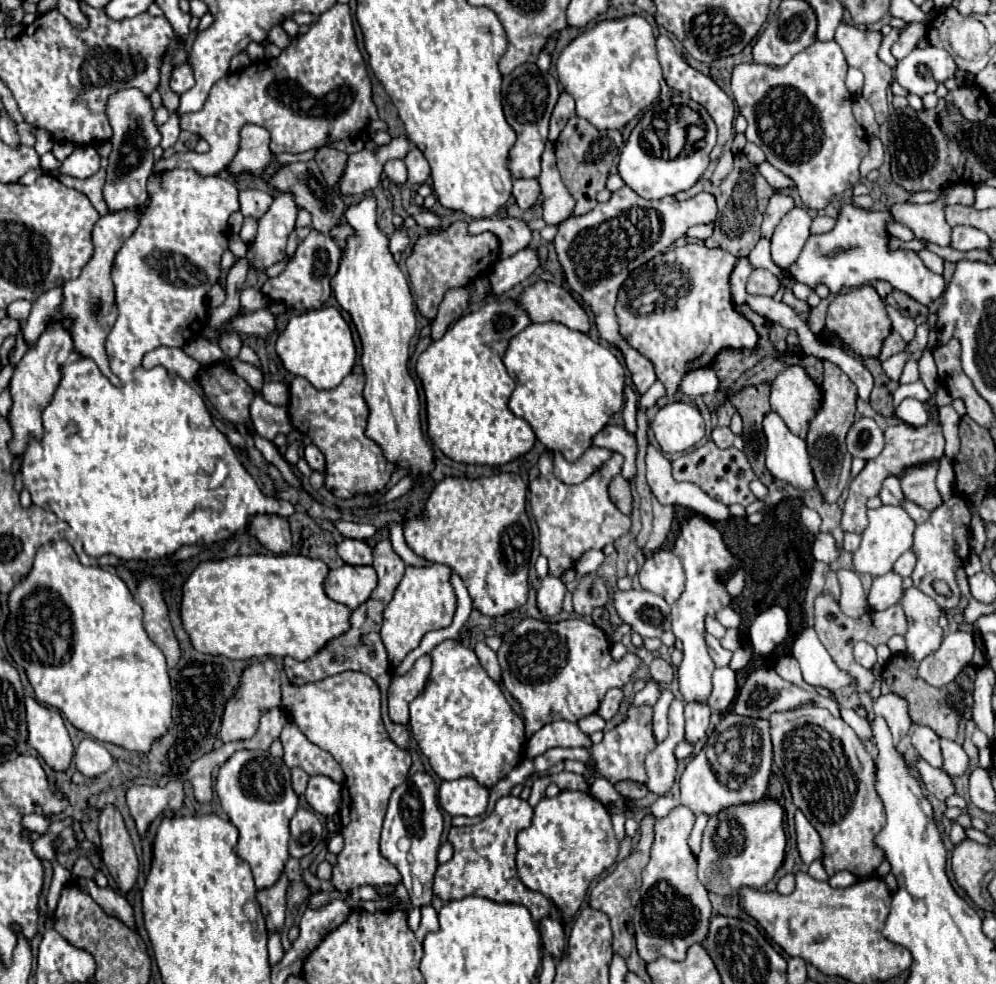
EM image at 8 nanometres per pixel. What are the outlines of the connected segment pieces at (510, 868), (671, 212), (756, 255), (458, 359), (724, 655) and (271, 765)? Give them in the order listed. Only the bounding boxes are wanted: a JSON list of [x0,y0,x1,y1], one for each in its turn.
[[433,796,565,928],[553,186,717,394],[749,238,785,280],[417,296,535,466],[707,634,731,668],[215,750,299,890]]

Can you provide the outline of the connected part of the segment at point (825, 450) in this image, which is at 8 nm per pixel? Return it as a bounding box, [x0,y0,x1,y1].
[807,360,857,502]

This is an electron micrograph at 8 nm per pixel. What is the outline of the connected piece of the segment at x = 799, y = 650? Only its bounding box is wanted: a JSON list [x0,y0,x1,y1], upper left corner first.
[793,626,853,690]

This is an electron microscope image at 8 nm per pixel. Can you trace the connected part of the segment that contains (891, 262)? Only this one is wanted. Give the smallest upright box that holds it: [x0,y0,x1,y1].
[787,204,945,306]

